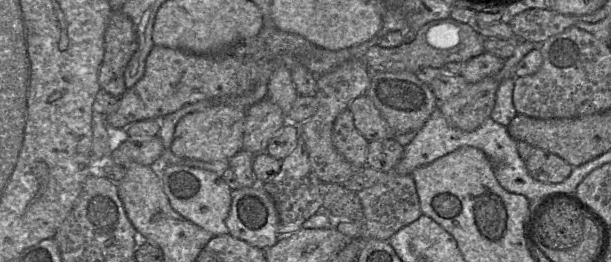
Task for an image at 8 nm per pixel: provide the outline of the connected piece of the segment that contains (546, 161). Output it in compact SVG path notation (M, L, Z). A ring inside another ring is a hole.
M532 148L525 165L530 176L543 183L561 183L573 169L558 155L539 148Z

